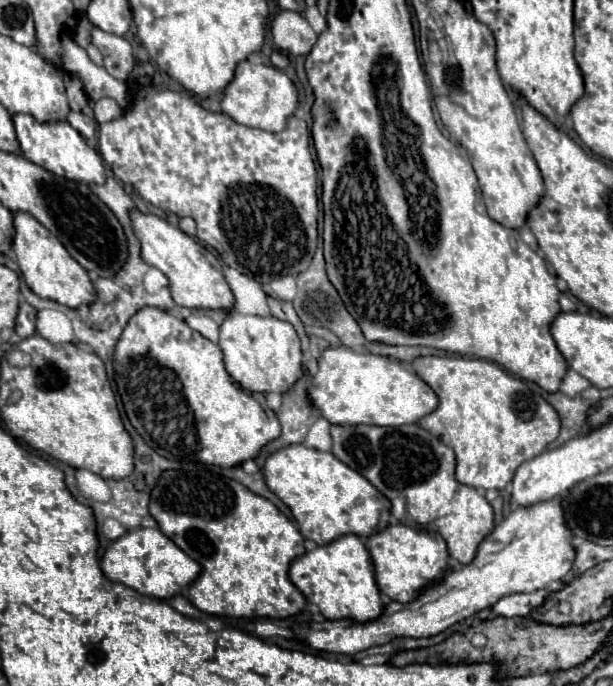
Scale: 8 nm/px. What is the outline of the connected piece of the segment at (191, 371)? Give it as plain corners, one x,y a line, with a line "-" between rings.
144,306
128,320
114,346
114,380
130,424
154,452
170,460
192,460
232,468
244,460
256,458
266,442
278,438
280,424
276,416
268,418
264,412
270,410
265,395
240,388
226,372
222,358
218,344
166,310

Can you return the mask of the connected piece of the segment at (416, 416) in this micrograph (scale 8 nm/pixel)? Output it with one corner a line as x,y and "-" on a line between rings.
328,348
318,358
318,372
310,378
308,400
320,410
322,418
338,426
374,424
402,426
418,422
438,406
438,396
412,370
388,360
386,356
362,354
352,348

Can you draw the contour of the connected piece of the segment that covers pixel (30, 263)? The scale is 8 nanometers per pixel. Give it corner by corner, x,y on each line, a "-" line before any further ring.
14,212
14,234
12,234
12,252
24,276
24,282
40,298
56,300
64,306
78,308
82,304
94,302
94,286
88,272
66,252
66,248
50,234
36,218
26,212

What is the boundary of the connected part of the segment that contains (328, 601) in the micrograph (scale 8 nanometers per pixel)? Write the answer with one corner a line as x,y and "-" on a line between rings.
356,534
340,536
298,556
292,560
288,576
304,598
316,604
330,620
378,618
378,610
382,610
382,598
378,594
378,586
374,586
374,570
370,570
370,554
366,554
366,546

